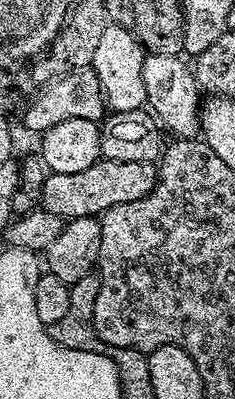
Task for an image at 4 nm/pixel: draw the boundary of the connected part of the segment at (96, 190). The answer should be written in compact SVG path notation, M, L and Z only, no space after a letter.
M100 159L93 167L85 167L85 171L72 173L48 172L43 181L42 208L47 212L64 219L72 217L99 217L114 205L133 203L137 199L145 199L156 187L157 165L153 161L141 163L121 163Z

